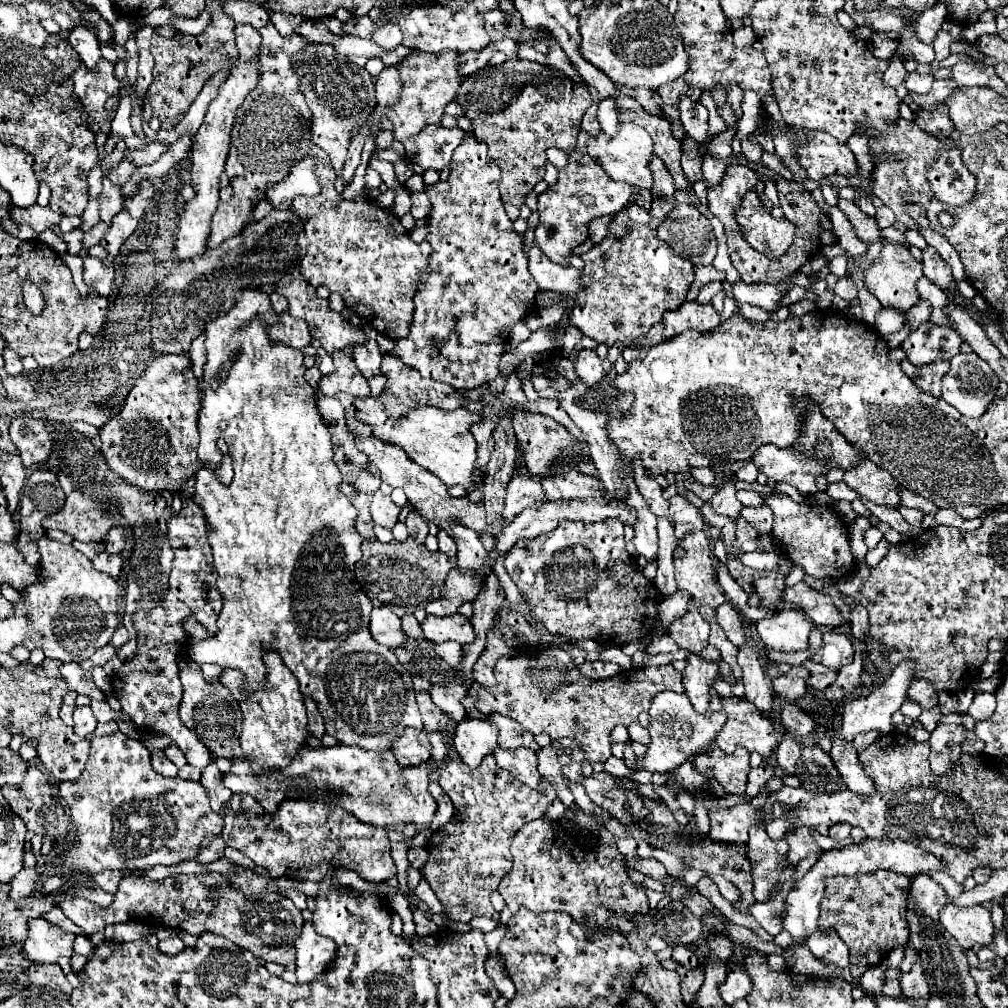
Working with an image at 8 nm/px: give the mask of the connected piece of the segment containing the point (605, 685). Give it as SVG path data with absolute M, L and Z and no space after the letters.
M542 649L536 655L520 655L514 659L502 657L496 663L494 675L494 687L482 687L478 683L472 685L462 699L466 711L478 709L484 715L492 711L510 715L530 733L548 733L554 741L572 737L580 743L590 763L604 763L610 757L610 731L616 725L628 727L634 723L642 711L650 709L654 695L660 691L684 691L682 673L678 673L672 665L628 669L610 679L588 681L562 649Z

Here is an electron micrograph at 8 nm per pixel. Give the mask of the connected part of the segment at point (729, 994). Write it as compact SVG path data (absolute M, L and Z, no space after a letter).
M740 969L730 971L728 977L726 977L724 987L720 989L722 999L724 999L724 1003L728 1003L728 1005L732 1005L732 1003L738 1001L738 999L744 999L750 991L752 991L752 981L750 981L750 977L748 977L744 971L740 971Z

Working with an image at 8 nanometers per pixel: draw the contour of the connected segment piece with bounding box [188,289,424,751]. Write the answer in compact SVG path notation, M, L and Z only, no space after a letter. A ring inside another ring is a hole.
M246 289L246 291L236 295L236 305L234 305L234 309L228 315L218 317L214 321L208 321L208 325L206 325L208 363L204 367L204 381L216 381L216 375L218 375L222 363L228 361L228 357L232 357L234 353L238 353L238 355L236 355L234 365L228 371L228 377L224 381L220 381L216 389L206 387L202 409L200 409L200 417L198 417L198 431L200 431L198 459L200 461L208 461L210 465L196 473L196 491L194 491L192 499L194 499L196 505L202 507L202 511L206 513L206 519L208 519L208 527L210 527L208 543L210 543L210 547L214 551L214 567L218 571L216 585L218 585L218 591L224 597L224 607L222 607L220 617L218 617L218 629L220 629L218 635L212 637L212 639L192 639L188 653L190 653L190 659L196 661L198 665L214 663L214 665L220 665L220 667L238 669L246 677L246 683L250 681L250 687L262 687L264 679L266 679L266 665L262 661L262 655L266 651L276 651L282 657L282 663L298 679L302 695L316 701L316 705L318 705L318 709L320 709L320 713L322 713L322 717L326 721L326 733L328 735L334 735L338 741L342 741L342 745L358 745L358 747L362 747L366 751L386 751L390 747L390 743L394 739L398 739L398 735L402 735L404 729L408 729L408 727L424 729L424 723L422 723L422 717L420 717L420 711L418 711L418 705L416 705L416 691L414 691L414 685L412 685L412 675L410 675L410 671L406 667L400 665L400 661L396 659L392 649L382 647L370 635L370 611L374 609L374 605L366 597L366 593L362 591L362 587L356 583L356 577L354 577L354 565L362 557L362 551L360 551L362 537L358 535L358 531L354 527L358 511L346 499L346 495L342 495L342 491L338 487L342 479L340 479L340 471L338 471L338 467L334 463L334 451L332 451L332 443L330 443L330 433L328 433L326 425L322 423L322 417L318 415L318 407L314 405L316 393L314 393L314 389L304 379L306 369L302 365L302 359L304 359L302 351L286 347L286 345L280 345L280 343L272 345L268 335L266 335L266 327L264 325L266 323L276 323L276 321L278 321L278 315L272 311L268 295L264 295L260 289ZM218 439L224 439L228 443L232 465L234 465L234 473L236 473L232 485L228 485L228 487L224 487L216 479L216 475L214 475L214 467L218 467L220 459L222 459L222 453L216 447Z

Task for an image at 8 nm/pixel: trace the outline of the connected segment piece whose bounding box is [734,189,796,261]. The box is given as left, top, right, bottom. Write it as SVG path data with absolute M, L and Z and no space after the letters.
M754 189L744 195L742 205L734 211L734 217L746 243L772 261L778 261L792 245L796 227L782 227L780 221L762 207Z

